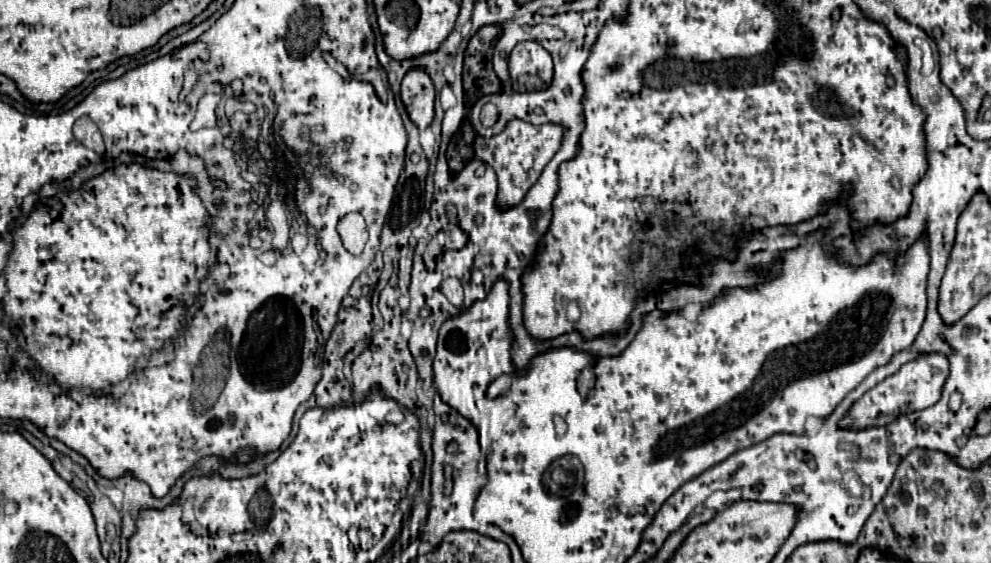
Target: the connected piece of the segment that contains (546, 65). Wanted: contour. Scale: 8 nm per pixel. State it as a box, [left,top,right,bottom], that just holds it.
[508,41,552,85]

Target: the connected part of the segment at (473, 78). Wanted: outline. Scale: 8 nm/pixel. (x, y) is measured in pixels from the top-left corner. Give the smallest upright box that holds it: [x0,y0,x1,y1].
[464,25,500,107]

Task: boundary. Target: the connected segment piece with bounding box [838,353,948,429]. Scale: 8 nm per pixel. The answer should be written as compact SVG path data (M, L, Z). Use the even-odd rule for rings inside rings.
M940 353L922 355L922 357L902 365L902 369L898 373L894 373L892 377L886 377L874 389L864 393L852 405L852 409L848 409L846 417L842 417L838 421L838 425L840 425L840 429L870 429L870 427L890 425L892 421L896 421L896 417L902 417L912 411L920 411L920 409L934 405L942 395L946 377L948 377L948 359L944 355L940 355Z

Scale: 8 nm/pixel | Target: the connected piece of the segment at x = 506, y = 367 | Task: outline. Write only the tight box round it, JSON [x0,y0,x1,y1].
[432,281,514,417]

